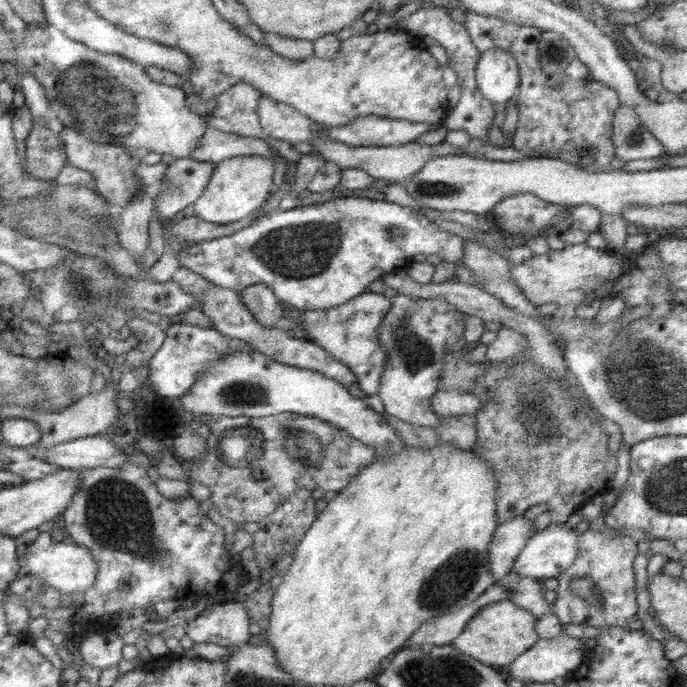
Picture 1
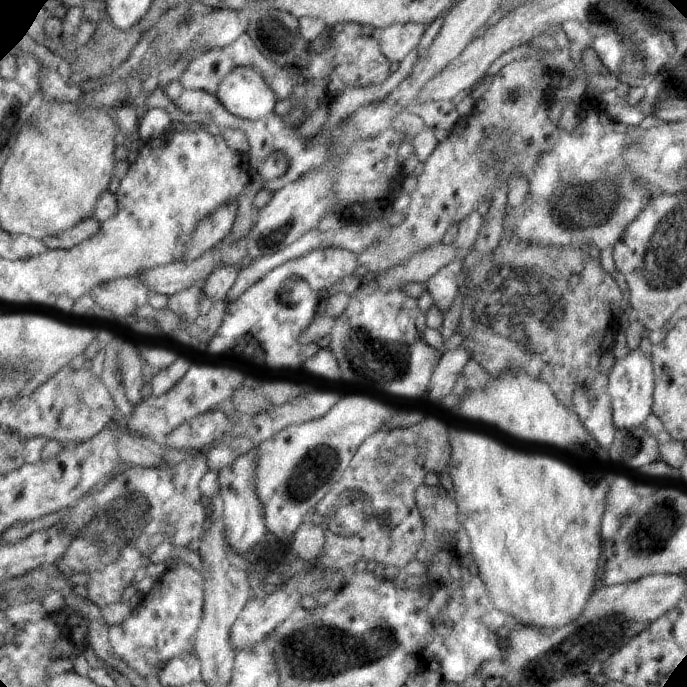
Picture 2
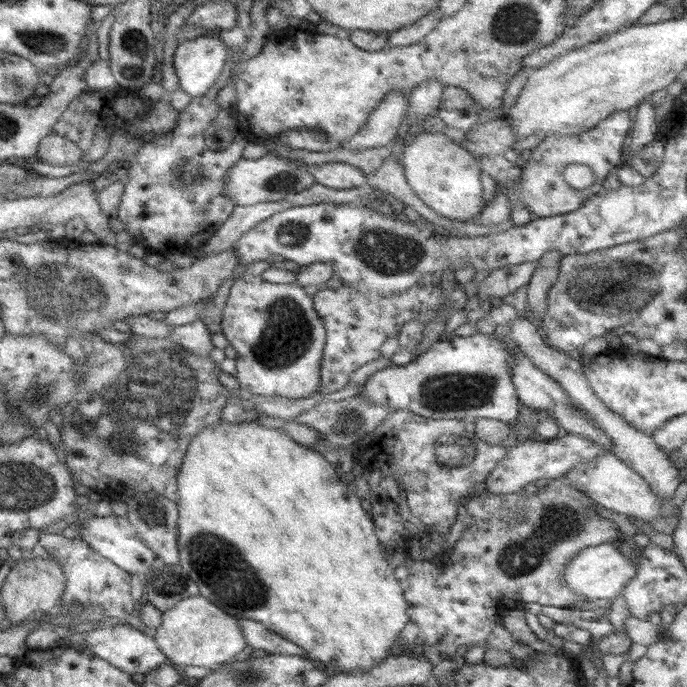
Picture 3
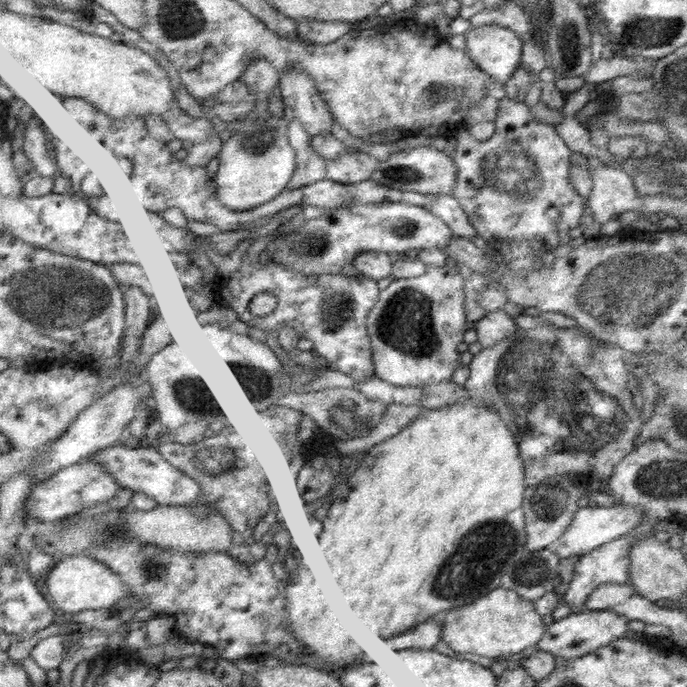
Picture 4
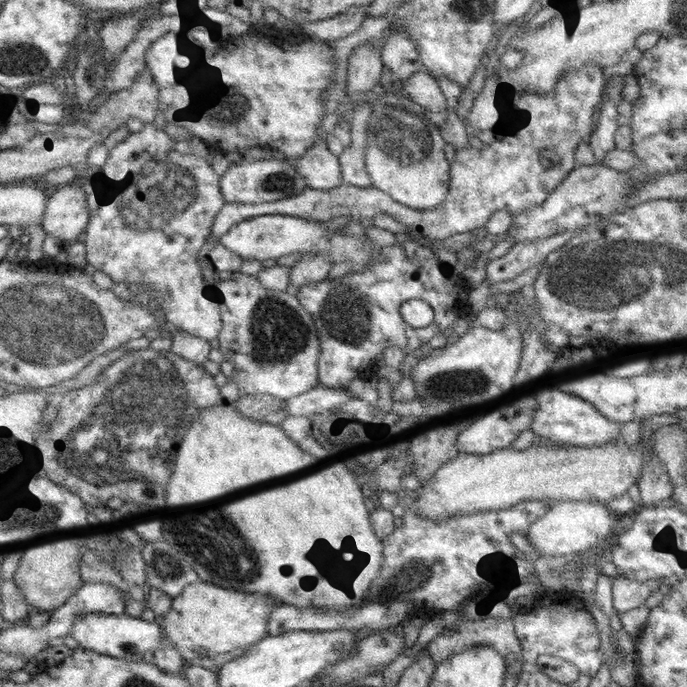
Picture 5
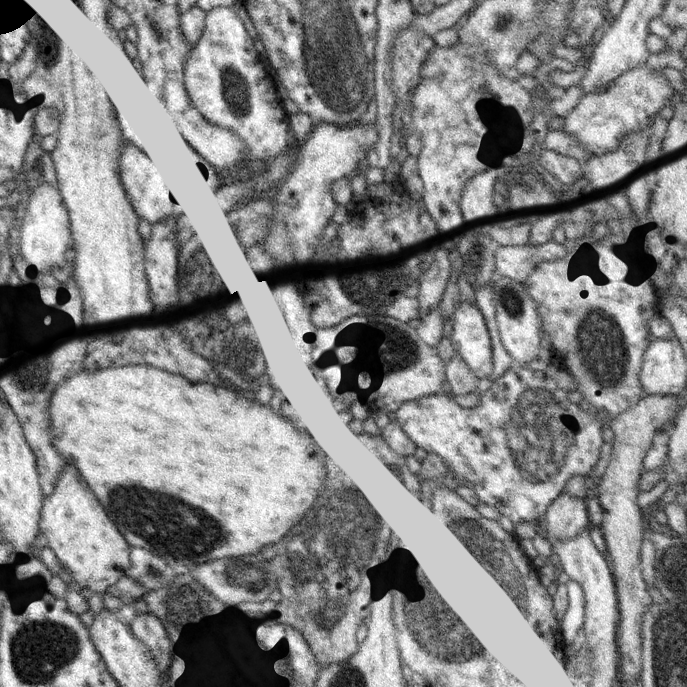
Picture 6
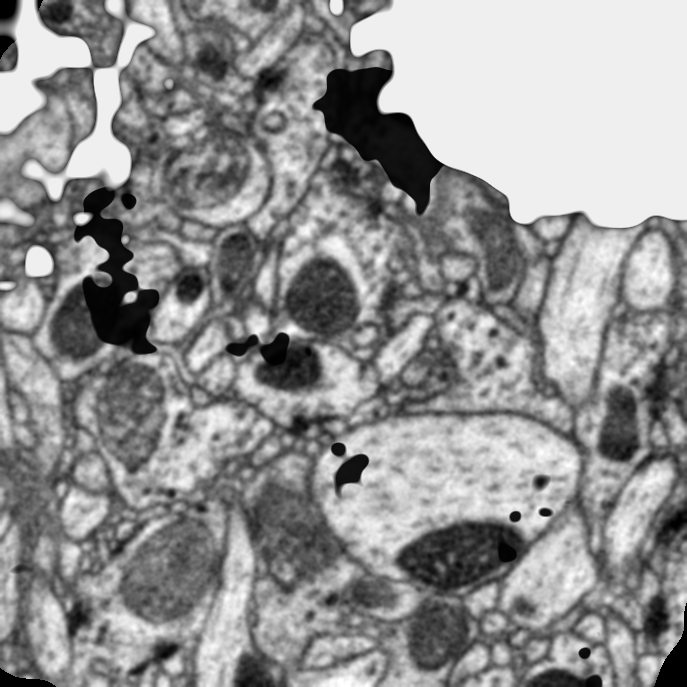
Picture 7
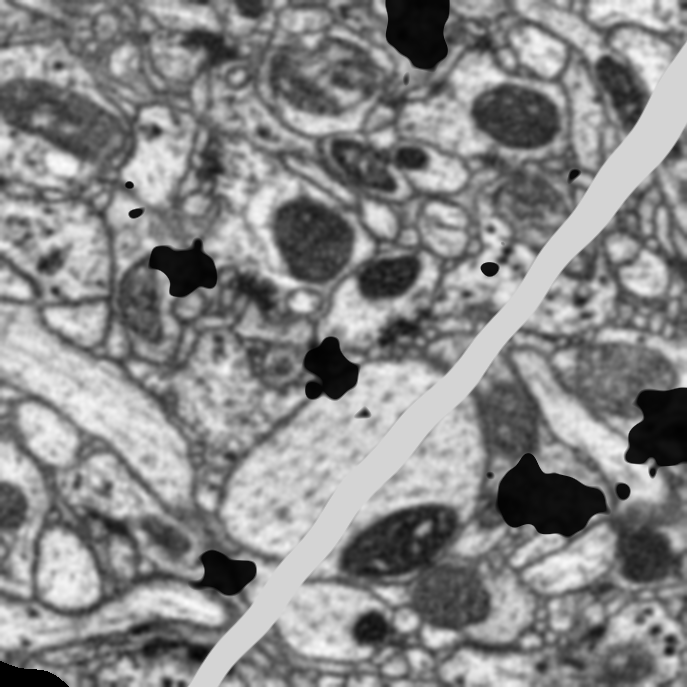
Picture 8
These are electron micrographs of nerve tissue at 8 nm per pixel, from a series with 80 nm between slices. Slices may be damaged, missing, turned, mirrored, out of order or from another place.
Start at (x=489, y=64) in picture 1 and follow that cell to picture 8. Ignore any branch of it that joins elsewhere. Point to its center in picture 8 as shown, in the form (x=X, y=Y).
(x=545, y=55)

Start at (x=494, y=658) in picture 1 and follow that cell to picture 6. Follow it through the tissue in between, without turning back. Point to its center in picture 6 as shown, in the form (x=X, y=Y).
(x=82, y=535)

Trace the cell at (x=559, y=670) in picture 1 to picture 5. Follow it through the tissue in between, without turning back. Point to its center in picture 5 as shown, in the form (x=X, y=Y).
(x=122, y=637)

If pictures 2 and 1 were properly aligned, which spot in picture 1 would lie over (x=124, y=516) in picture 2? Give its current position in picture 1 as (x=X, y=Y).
(x=82, y=286)

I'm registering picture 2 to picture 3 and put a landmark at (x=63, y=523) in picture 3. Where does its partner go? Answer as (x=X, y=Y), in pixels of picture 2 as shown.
(x=661, y=320)

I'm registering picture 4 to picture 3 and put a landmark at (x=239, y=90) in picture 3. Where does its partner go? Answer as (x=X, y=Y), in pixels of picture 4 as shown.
(x=460, y=81)

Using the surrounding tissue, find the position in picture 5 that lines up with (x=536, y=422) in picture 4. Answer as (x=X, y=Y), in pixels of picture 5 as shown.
(x=152, y=450)

